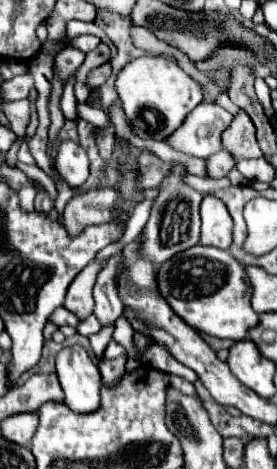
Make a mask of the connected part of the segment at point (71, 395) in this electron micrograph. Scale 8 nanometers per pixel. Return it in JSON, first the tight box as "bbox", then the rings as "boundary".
{"bbox":[56,346,100,414],"boundary":[[[82,346],[64,348],[56,358],[56,372],[70,410],[88,414],[100,408],[100,372]]]}

